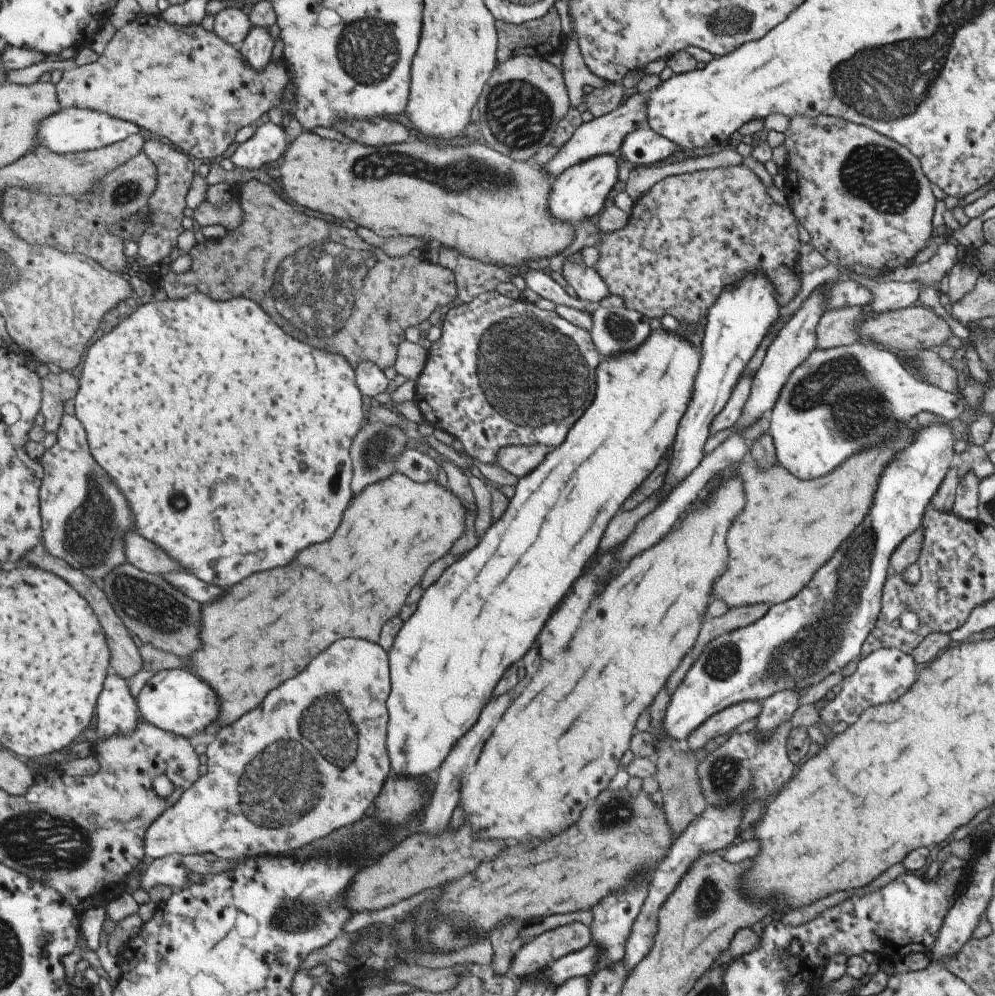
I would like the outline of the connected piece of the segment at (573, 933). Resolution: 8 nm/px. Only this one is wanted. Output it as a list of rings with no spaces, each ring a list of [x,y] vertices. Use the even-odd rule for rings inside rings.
[[[572,922],[540,934],[528,944],[520,944],[513,956],[510,974],[514,978],[542,971],[553,961],[583,950],[591,944],[591,928]]]

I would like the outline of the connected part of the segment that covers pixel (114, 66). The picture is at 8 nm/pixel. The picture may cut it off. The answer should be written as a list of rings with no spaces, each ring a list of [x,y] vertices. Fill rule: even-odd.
[[[142,13],[138,14],[132,22],[128,22],[126,26],[120,28],[114,34],[112,40],[102,56],[85,66],[78,66],[77,68],[68,68],[63,72],[62,80],[55,86],[57,93],[57,100],[62,109],[75,107],[78,109],[89,109],[95,112],[105,113],[111,115],[113,118],[136,124],[140,129],[146,129],[152,132],[156,137],[167,138],[180,148],[186,155],[190,156],[197,163],[218,161],[222,159],[222,154],[228,150],[228,147],[235,142],[235,136],[238,130],[245,126],[255,125],[259,122],[260,117],[264,112],[269,112],[273,107],[279,106],[282,101],[282,90],[288,83],[291,82],[291,73],[287,63],[280,58],[281,63],[270,62],[268,67],[262,71],[254,71],[243,59],[238,50],[238,46],[227,44],[223,42],[214,32],[205,30],[201,25],[174,25],[165,22],[161,16],[146,16]]]

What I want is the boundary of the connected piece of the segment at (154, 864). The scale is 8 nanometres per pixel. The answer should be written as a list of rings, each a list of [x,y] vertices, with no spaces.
[[[171,855],[149,860],[148,866],[141,874],[141,887],[149,892],[157,885],[170,889],[182,890],[192,883],[188,882],[189,871],[181,864],[181,860]]]

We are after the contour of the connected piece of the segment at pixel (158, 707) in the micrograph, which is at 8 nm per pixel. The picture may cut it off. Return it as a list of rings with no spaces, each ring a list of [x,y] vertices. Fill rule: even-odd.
[[[165,669],[154,674],[135,699],[139,716],[145,722],[178,737],[194,738],[214,724],[219,704],[214,690],[200,682],[187,669]]]

